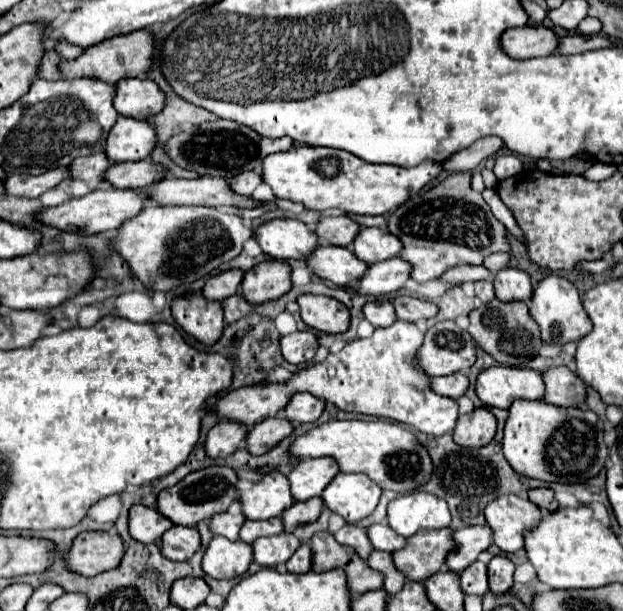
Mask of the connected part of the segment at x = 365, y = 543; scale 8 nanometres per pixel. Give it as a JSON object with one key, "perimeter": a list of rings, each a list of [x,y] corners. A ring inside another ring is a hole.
{"perimeter":[[[345,524],[337,534],[335,534],[337,542],[353,546],[357,550],[357,554],[365,560],[369,558],[369,554],[373,552],[373,546],[369,544],[369,536],[367,536],[367,528],[355,526],[355,524]]]}

